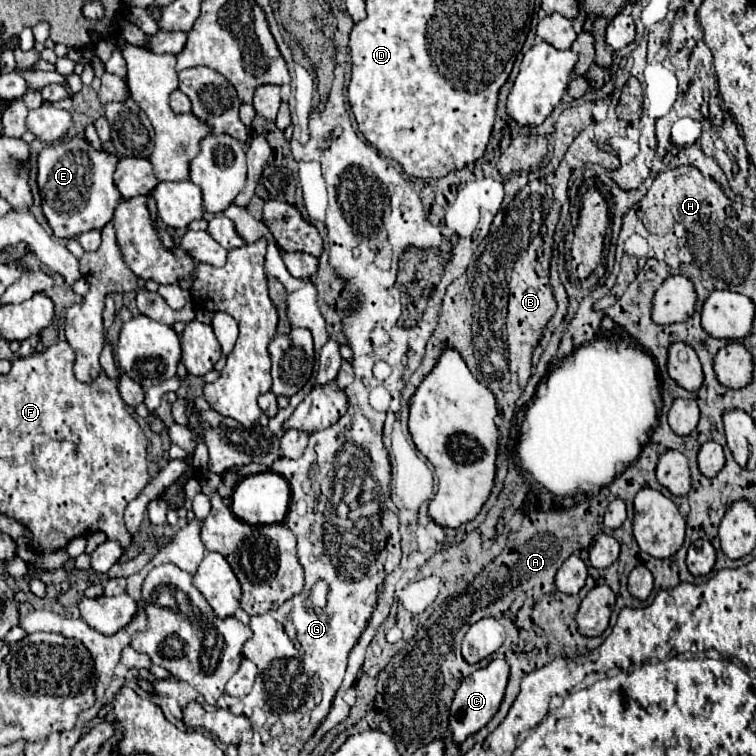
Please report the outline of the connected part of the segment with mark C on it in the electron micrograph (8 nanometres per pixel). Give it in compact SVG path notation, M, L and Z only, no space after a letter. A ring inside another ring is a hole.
M492 660L486 668L480 668L462 680L462 684L456 690L454 702L450 706L450 722L448 722L448 730L452 732L452 740L456 744L462 744L468 736L476 734L494 718L504 698L508 674L510 674L510 666L504 660Z

